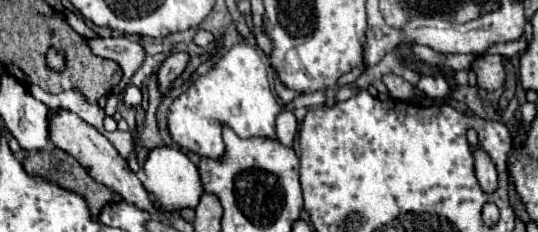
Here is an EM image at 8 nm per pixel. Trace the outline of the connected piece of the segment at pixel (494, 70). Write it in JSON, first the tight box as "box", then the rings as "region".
{"box":[471,55,505,91],"region":[[[479,55],[471,69],[477,75],[477,85],[485,91],[495,91],[505,83],[505,65],[501,55]]]}

